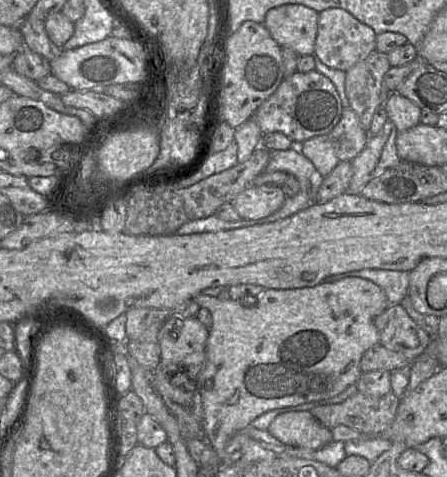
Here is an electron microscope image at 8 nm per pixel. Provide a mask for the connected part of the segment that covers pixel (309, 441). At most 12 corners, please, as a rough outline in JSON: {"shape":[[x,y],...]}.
{"shape":[[310,411],[279,414],[268,431],[284,444],[334,441]]}

